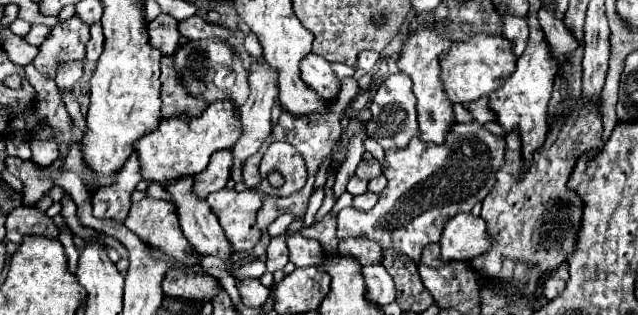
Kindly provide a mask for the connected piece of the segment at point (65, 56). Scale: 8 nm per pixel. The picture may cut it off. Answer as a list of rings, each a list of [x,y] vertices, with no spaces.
[[[78,17],[58,23],[56,27],[52,27],[48,39],[40,45],[40,53],[34,59],[34,67],[44,77],[56,79],[58,67],[62,63],[86,59],[88,39],[90,39],[88,25],[82,25]]]

